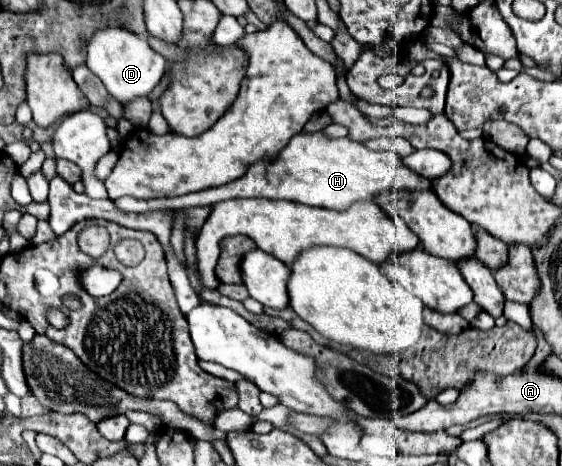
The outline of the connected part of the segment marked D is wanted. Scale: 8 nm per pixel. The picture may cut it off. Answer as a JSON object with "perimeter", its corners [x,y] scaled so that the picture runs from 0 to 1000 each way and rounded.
{"perimeter":[[[187,60],[169,69],[155,94],[155,146],[176,163],[212,223],[230,223],[240,210],[265,210],[297,150],[297,129],[279,116],[258,82],[222,60]]]}

